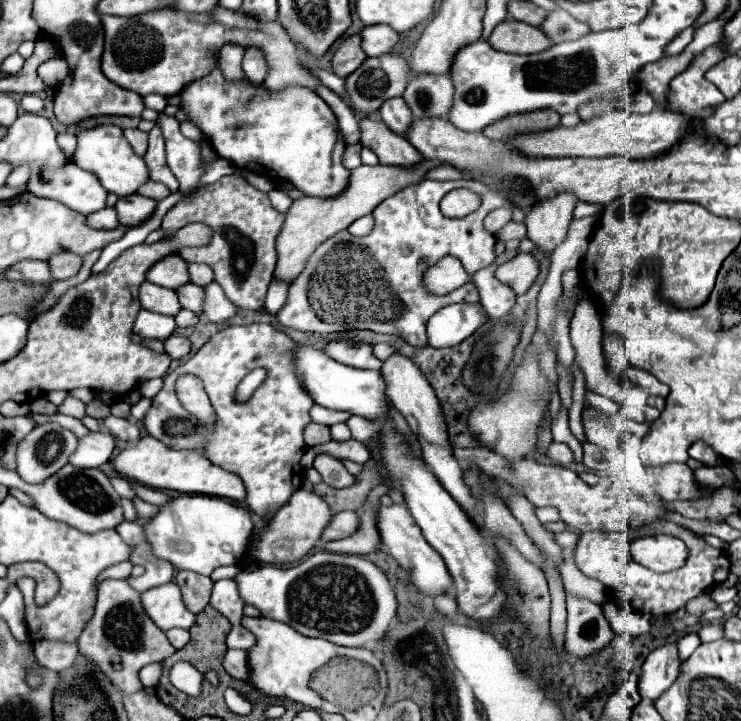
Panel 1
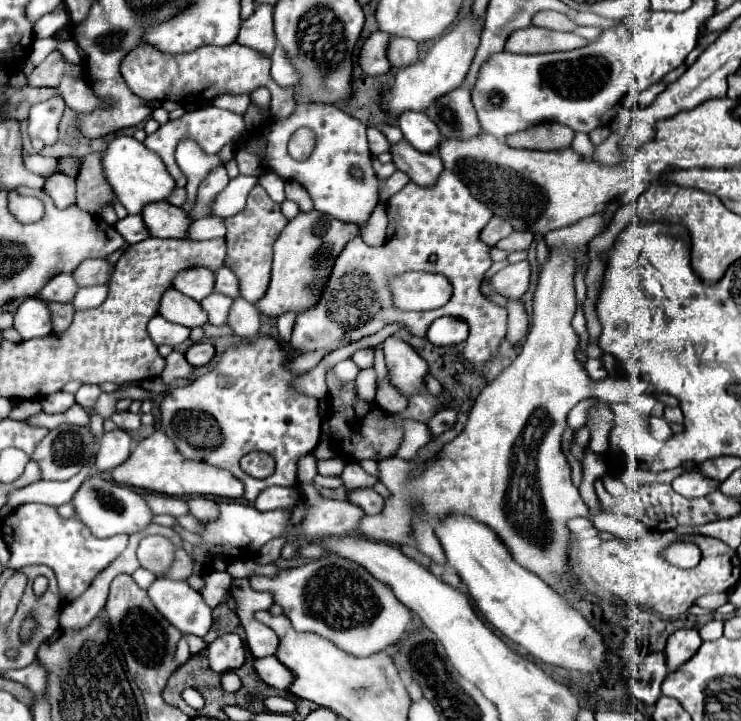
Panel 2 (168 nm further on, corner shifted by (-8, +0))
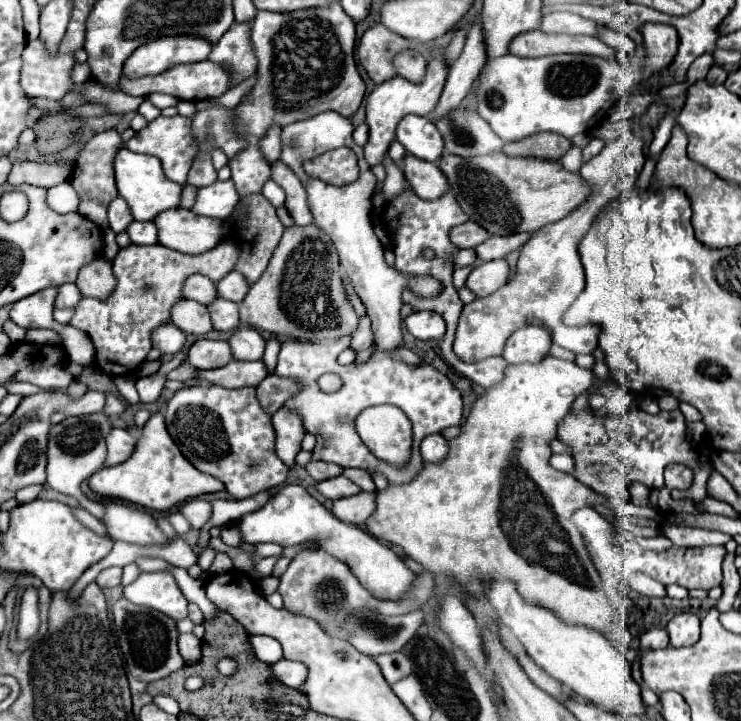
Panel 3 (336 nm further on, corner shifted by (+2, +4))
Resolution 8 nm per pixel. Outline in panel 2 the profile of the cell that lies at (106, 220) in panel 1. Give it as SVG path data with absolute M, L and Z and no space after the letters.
M126 216L126 218L118 220L114 228L124 236L124 240L128 244L138 244L138 242L150 238L150 232L148 232L142 216Z

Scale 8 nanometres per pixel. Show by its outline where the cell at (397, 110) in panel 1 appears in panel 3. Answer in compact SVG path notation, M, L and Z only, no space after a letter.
M408 114L398 122L396 140L416 158L436 162L444 154L444 142L436 126L422 116Z

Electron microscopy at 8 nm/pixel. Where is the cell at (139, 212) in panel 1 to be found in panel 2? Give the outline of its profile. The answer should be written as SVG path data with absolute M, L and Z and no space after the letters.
M168 202L148 204L142 212L142 218L148 224L150 234L156 238L184 240L188 238L188 228L192 224L192 218L188 216L188 212Z

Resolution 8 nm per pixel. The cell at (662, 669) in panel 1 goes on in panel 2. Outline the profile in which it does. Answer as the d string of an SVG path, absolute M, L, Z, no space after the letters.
M682 628L674 634L670 634L666 644L666 656L668 656L668 670L680 668L686 660L690 660L696 650L700 648L702 638L696 628Z

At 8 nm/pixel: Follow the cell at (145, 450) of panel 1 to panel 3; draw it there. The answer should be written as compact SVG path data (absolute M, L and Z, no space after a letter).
M162 414L150 416L146 426L142 428L134 454L122 464L116 464L110 468L100 468L98 472L94 472L90 478L90 486L100 496L128 500L128 502L134 502L148 510L160 510L160 512L170 510L170 508L186 502L188 498L224 490L224 484L220 480L198 472L182 456L182 452L178 452L178 446L174 444L174 440L170 440L170 434L166 432Z

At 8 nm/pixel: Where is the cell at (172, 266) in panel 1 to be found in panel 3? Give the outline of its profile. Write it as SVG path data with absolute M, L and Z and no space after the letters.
M202 274L188 276L184 286L182 286L182 292L184 292L186 298L196 300L200 304L210 304L210 300L214 300L218 296L216 294L216 284Z

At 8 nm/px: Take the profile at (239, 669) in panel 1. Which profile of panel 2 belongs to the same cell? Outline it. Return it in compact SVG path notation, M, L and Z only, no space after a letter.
M276 656L254 660L254 670L272 688L288 690L294 680L294 672L290 672L284 664L280 664L280 660Z

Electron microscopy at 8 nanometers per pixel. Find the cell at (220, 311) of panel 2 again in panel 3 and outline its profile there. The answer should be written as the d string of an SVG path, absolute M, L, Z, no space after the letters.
M216 298L212 304L208 304L208 312L214 324L214 330L226 330L232 332L240 324L238 316L238 304L226 298Z

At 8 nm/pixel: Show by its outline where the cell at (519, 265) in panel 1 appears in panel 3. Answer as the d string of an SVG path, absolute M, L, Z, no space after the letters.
M504 258L484 262L470 272L470 276L466 280L466 286L482 298L490 296L508 282L508 272L510 272L510 266Z

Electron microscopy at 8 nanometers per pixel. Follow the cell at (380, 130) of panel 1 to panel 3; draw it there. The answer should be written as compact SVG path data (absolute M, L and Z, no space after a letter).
M406 154L402 160L402 172L410 188L424 200L436 200L442 196L442 192L448 190L448 180L436 162L426 162Z

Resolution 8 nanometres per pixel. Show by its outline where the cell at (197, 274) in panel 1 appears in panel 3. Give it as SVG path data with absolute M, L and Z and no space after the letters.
M232 270L228 276L224 276L224 280L220 280L216 284L216 290L218 290L218 296L222 298L228 298L228 300L234 300L234 302L242 302L242 298L246 296L250 286L246 286L246 280L240 276L240 272Z

